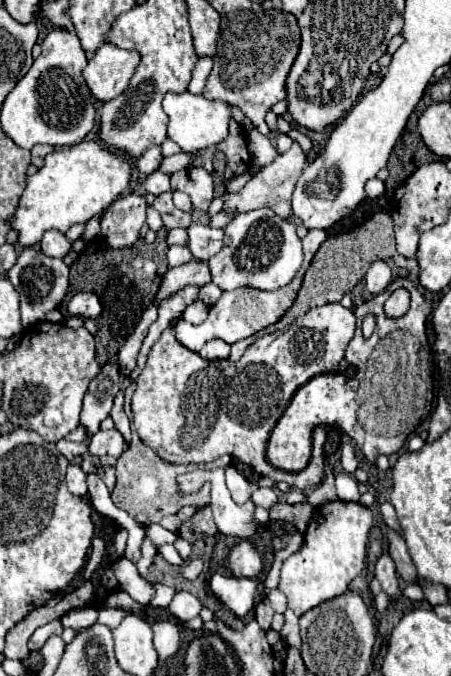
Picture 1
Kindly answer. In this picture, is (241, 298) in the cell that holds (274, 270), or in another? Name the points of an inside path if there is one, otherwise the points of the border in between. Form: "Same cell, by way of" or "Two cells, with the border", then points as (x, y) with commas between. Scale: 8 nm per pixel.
Two cells, with the border (222, 291), (236, 290), (240, 287), (255, 287), (259, 290), (273, 291), (286, 286), (289, 282), (292, 282), (304, 260), (301, 239)

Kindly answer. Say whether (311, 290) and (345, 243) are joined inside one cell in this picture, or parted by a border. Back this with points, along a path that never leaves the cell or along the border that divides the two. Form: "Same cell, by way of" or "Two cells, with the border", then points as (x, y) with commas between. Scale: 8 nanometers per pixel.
Same cell, by way of (329, 269)

